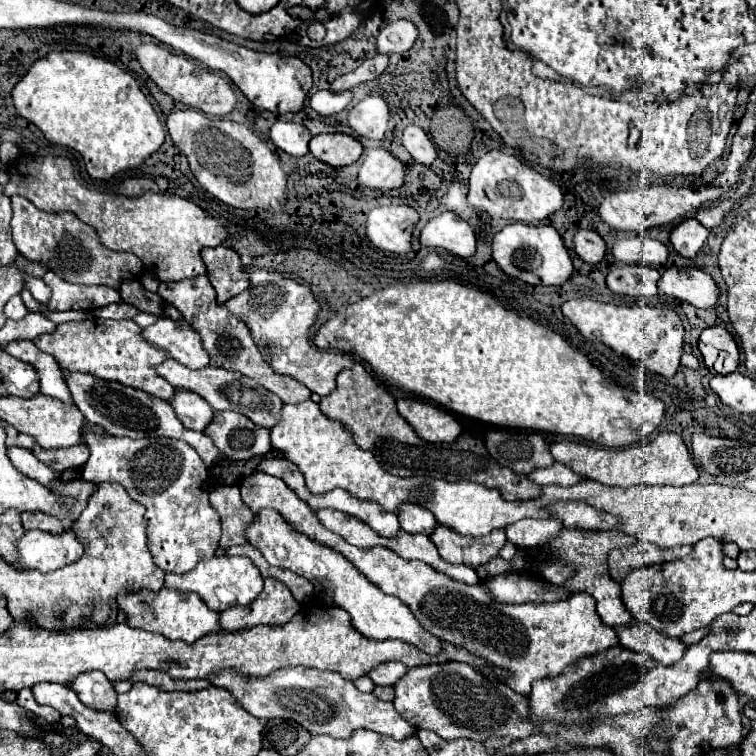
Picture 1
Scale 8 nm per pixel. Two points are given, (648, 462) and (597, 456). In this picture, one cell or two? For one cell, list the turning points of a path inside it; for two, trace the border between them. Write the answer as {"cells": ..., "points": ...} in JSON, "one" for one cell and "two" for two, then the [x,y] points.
{"cells":"one","points":[[642,455]]}

